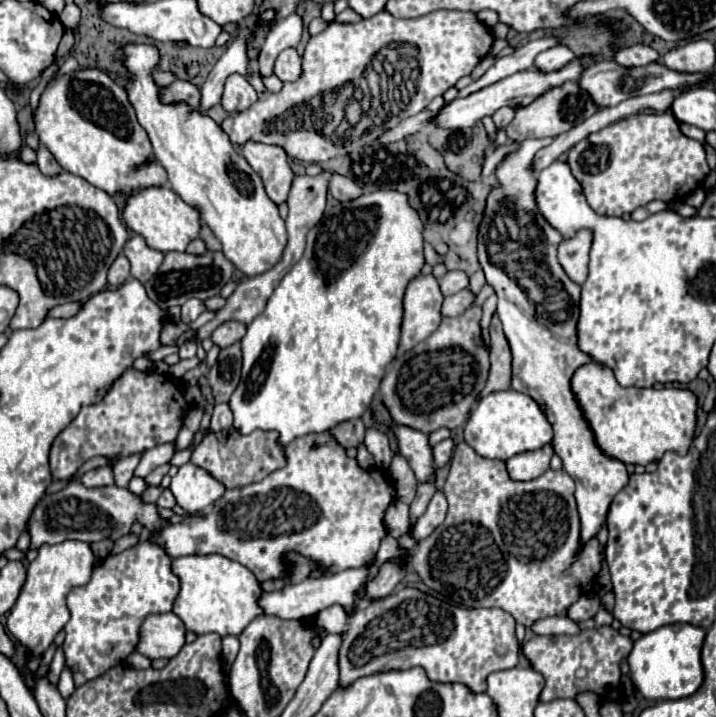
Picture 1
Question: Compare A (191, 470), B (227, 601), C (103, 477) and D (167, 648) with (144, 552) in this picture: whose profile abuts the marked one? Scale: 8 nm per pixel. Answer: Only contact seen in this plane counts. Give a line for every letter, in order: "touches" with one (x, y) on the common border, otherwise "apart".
A: apart
B: touches (178, 581)
C: apart
D: touches (141, 624)

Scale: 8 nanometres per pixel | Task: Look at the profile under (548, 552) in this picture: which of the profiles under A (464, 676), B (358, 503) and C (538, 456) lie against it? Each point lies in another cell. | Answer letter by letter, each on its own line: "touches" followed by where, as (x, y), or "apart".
A: touches (489, 607)
B: apart
C: touches (520, 480)

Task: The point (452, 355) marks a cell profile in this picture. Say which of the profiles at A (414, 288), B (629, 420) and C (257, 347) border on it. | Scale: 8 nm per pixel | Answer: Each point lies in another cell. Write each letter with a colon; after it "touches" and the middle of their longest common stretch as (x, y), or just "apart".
A: touches (423, 339)
B: apart
C: touches (383, 377)

